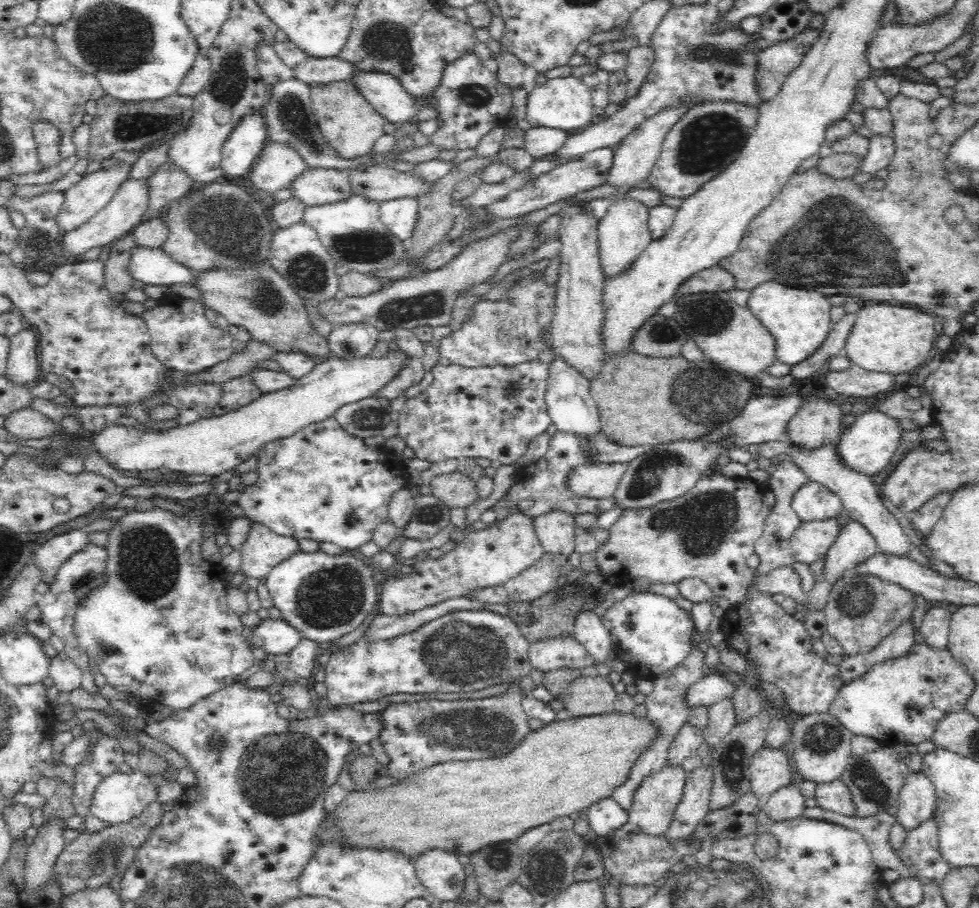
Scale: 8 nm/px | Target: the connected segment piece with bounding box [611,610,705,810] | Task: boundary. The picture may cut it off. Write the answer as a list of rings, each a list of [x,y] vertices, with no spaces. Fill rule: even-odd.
[[[686,611],[686,615],[692,621],[692,630],[690,630],[690,650],[686,658],[678,664],[676,668],[665,672],[664,676],[654,677],[654,692],[652,692],[645,701],[644,706],[647,708],[647,722],[655,729],[655,737],[652,738],[652,743],[647,745],[647,748],[636,758],[632,767],[629,769],[626,778],[622,780],[619,785],[616,785],[611,795],[619,802],[626,810],[630,808],[632,794],[634,788],[648,776],[650,773],[658,772],[663,765],[667,764],[667,754],[674,738],[682,729],[682,726],[688,721],[690,711],[687,710],[686,703],[684,703],[684,696],[686,690],[690,685],[695,684],[705,676],[704,668],[704,655],[700,649],[700,642],[702,642],[702,634],[693,624],[692,611]]]

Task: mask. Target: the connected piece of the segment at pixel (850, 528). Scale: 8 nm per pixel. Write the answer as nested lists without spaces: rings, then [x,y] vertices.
[[[843,517],[836,540],[825,554],[826,580],[840,576],[854,568],[858,562],[880,552],[876,537],[856,519]]]

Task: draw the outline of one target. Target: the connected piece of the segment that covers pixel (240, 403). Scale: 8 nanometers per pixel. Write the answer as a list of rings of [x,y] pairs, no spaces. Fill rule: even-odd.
[[[248,375],[231,378],[224,383],[221,403],[216,408],[216,414],[222,416],[238,410],[251,403],[258,397],[254,383],[250,382]]]

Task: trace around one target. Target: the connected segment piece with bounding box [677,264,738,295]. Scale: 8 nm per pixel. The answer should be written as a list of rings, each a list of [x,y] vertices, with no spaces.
[[[719,264],[708,268],[704,272],[698,272],[698,275],[692,276],[677,295],[686,293],[700,292],[718,292],[729,293],[738,290],[738,280],[734,274],[721,268]]]

